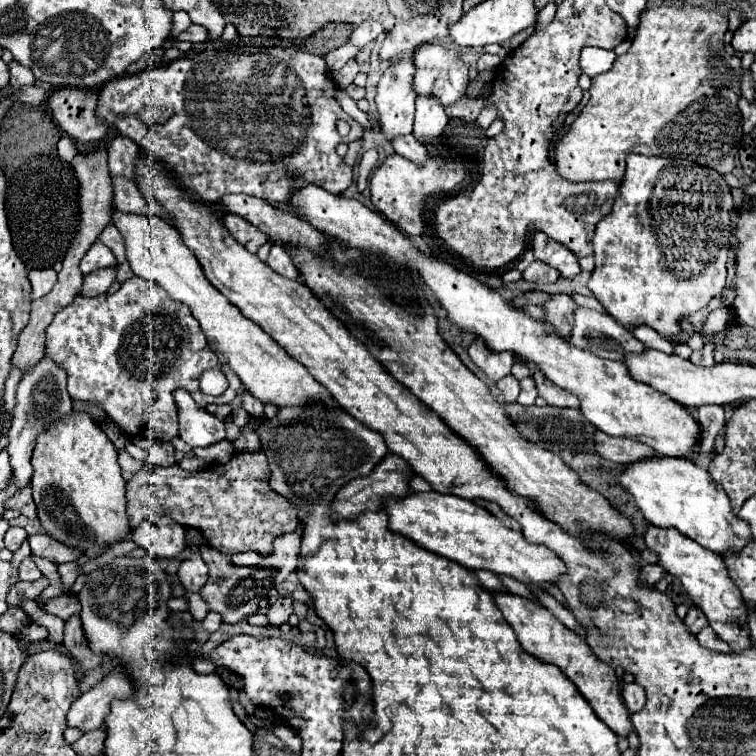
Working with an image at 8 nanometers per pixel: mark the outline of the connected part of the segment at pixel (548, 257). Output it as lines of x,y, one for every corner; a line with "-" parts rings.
535,233
533,237
533,253
535,253
535,259
555,267
561,277
567,277
567,279
573,279
579,275
579,263
577,263
577,257
561,243
553,241
551,237
547,237
545,233

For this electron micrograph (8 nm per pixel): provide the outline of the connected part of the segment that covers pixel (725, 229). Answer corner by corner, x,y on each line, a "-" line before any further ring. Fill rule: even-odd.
629,155
627,173
615,195
613,209
595,229
595,269
589,279
591,293
603,303
607,313
623,325
645,323
663,337
677,335
683,315
705,307
725,289
729,237
733,235
731,211
731,189
715,169
667,157

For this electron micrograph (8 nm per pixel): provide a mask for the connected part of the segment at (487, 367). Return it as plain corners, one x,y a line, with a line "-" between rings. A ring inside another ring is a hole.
483,341
471,343
469,357
495,383
511,371
511,365
515,361
515,357
511,357
511,353
491,353
487,347
483,347

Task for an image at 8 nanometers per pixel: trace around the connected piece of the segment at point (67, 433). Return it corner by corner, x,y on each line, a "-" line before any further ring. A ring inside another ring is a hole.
75,413
71,417
63,417
63,421
55,423
43,437
39,437
33,457
33,499
37,505
37,515
45,533
73,549
81,549
85,557
97,559
101,557
109,545
121,543
129,539
133,527
127,519
127,495
125,495
125,479
121,477
121,467
117,463
117,449
107,439
107,435
93,423
93,419
85,413

